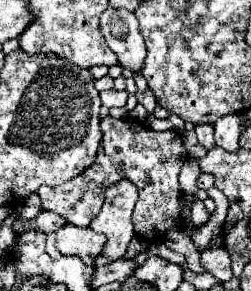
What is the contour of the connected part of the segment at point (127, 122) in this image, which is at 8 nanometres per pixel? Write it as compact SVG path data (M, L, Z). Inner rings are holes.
M106 116L100 122L100 128L102 144L98 148L94 164L86 172L82 172L80 176L62 186L41 186L38 196L42 200L42 208L60 214L62 218L76 226L88 226L102 208L102 192L106 192L110 184L128 178L138 188L140 194L136 208L132 212L134 232L140 238L162 240L170 228L182 228L186 230L186 236L192 238L196 228L188 226L182 216L182 190L178 184L180 168L188 156L182 136L176 130L154 132L146 124L140 124L132 118L116 120ZM120 164L124 164L124 172L118 170Z

